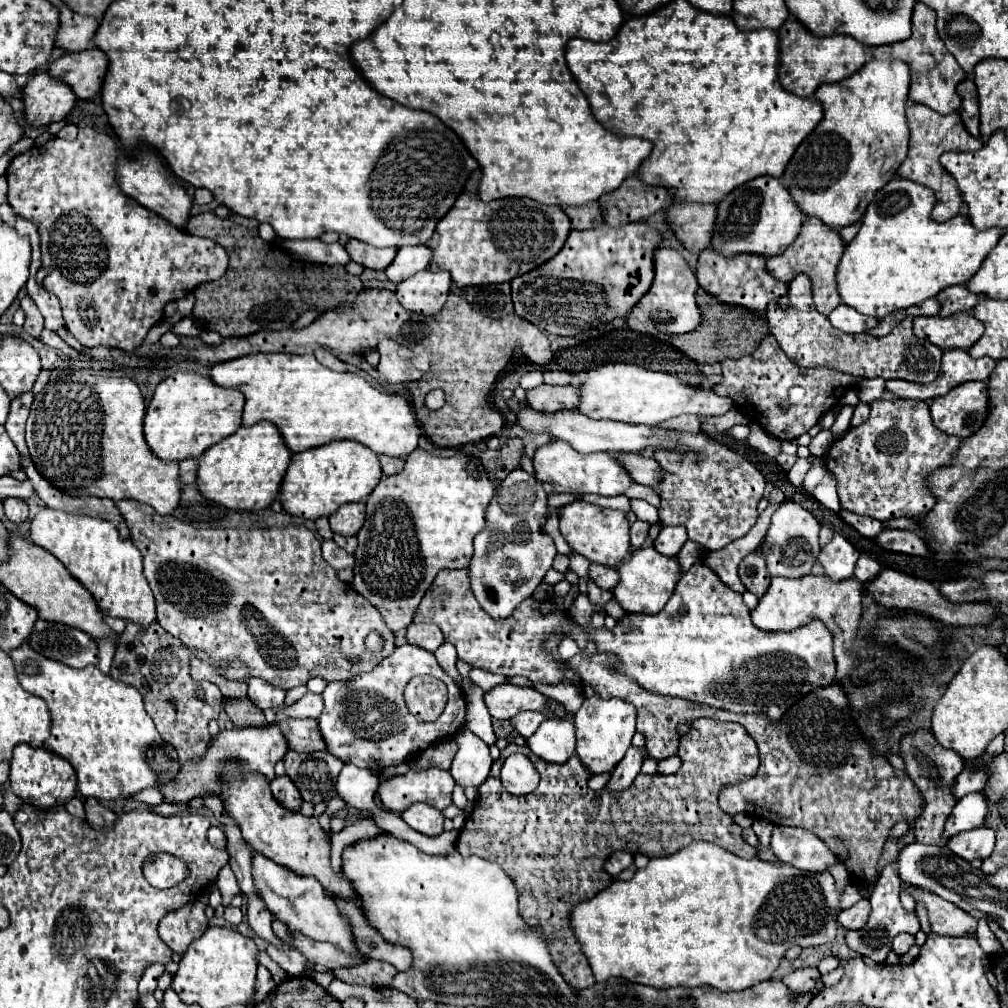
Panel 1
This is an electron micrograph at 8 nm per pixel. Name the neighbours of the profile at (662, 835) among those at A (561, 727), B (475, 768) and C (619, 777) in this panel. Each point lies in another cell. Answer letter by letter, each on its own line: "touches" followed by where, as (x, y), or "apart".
A: touches (554, 762)
B: touches (487, 776)
C: touches (624, 788)

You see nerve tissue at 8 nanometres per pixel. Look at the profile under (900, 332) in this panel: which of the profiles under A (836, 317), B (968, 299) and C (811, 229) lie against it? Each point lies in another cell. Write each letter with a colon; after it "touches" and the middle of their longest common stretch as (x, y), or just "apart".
A: touches (843, 331)
B: apart
C: touches (811, 290)

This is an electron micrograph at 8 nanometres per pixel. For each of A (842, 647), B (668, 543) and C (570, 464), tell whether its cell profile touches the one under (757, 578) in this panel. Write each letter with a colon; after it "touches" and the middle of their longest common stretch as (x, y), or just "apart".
A: touches (767, 589)
B: apart
C: apart

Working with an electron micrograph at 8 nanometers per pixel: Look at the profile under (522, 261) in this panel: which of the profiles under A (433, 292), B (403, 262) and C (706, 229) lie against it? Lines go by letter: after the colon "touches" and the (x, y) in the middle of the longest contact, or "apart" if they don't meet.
A: touches (443, 270)
B: touches (432, 254)
C: apart

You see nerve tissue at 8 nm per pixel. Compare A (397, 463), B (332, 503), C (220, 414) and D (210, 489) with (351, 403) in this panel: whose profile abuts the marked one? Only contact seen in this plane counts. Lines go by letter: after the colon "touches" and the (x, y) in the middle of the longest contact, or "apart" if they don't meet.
A: touches (392, 456)
B: touches (339, 439)
C: touches (235, 388)
D: touches (277, 428)

